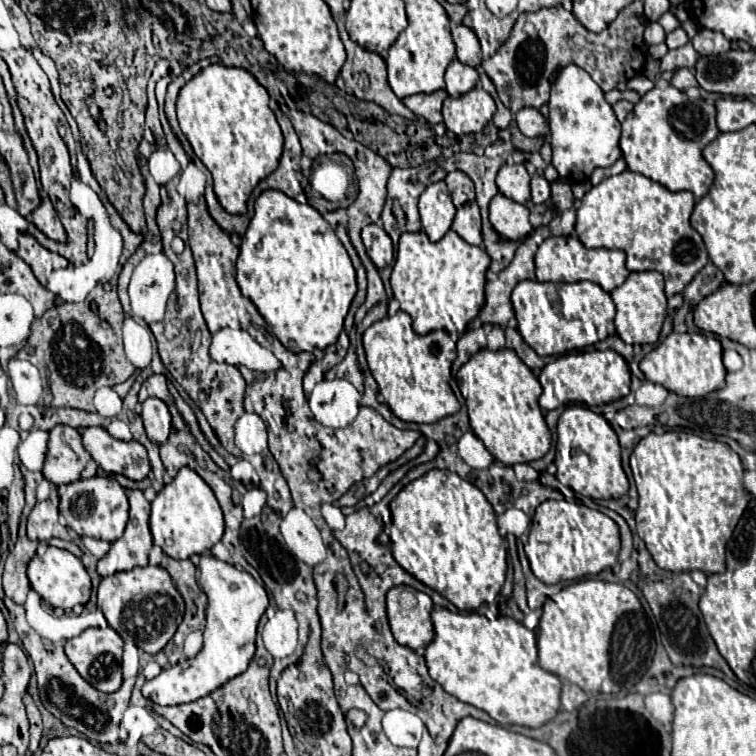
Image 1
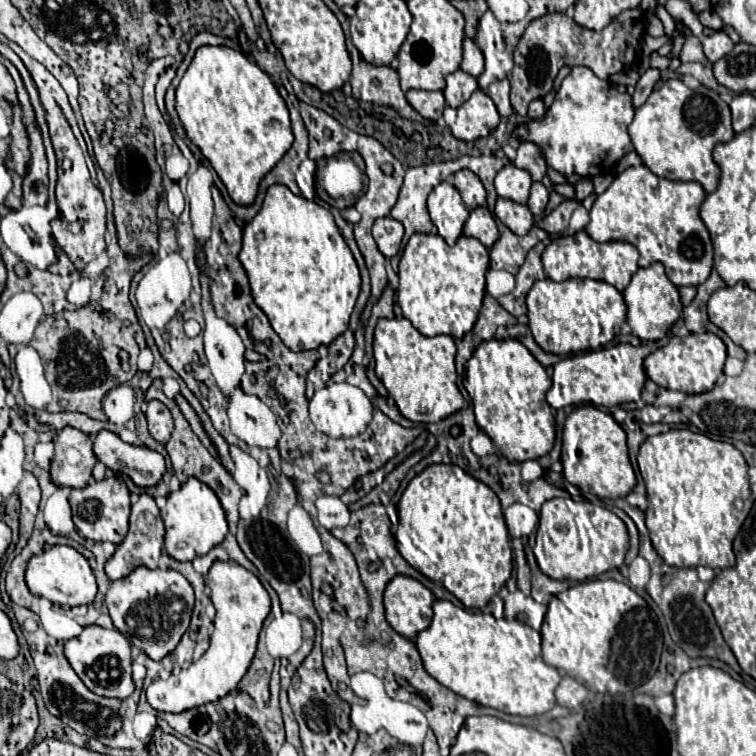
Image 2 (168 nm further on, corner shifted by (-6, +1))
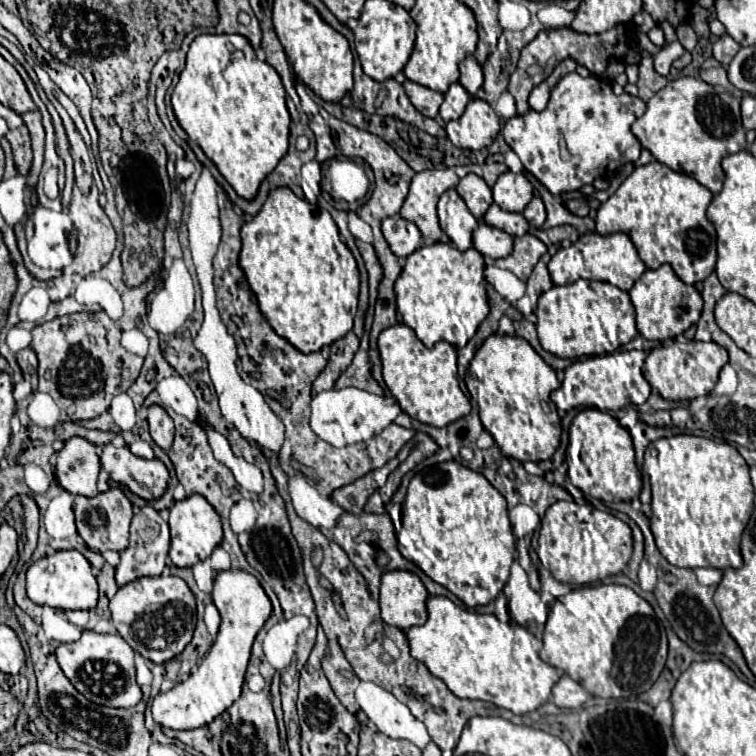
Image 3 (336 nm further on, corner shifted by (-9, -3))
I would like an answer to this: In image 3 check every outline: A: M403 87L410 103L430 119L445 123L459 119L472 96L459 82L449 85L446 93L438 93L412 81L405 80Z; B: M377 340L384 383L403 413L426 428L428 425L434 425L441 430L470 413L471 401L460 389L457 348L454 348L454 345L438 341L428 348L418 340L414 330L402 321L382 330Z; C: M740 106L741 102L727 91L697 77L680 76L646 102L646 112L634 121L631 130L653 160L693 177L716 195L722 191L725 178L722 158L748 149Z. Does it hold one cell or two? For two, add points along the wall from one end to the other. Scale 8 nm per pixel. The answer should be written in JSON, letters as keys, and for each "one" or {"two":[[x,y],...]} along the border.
{"A":{"two":[[444,94],[438,109],[439,118]]},"B":"one","C":"one"}

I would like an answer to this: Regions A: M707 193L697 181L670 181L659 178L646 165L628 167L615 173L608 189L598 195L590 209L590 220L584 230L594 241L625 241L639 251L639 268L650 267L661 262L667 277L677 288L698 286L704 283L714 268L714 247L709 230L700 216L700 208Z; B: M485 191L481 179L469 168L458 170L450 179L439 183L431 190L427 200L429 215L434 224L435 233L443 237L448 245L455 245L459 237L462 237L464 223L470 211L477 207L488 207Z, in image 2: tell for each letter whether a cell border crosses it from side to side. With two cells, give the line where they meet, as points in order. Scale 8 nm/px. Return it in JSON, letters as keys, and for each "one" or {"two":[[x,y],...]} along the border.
{"A":"one","B":{"two":[[449,179],[449,182],[456,189],[469,212]]}}

